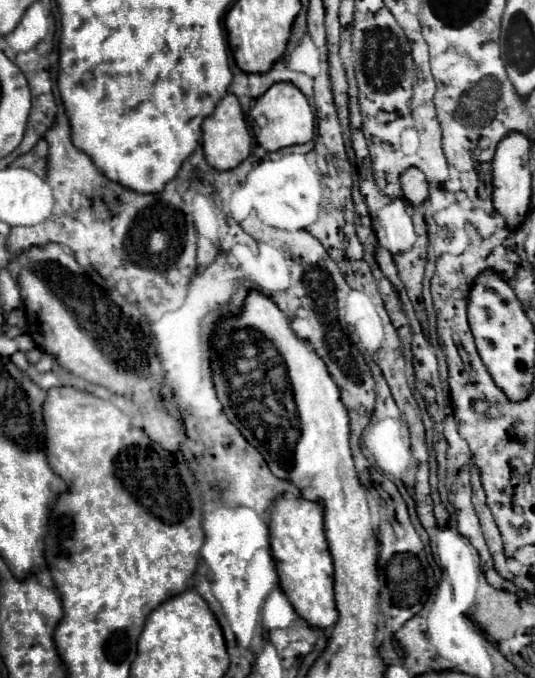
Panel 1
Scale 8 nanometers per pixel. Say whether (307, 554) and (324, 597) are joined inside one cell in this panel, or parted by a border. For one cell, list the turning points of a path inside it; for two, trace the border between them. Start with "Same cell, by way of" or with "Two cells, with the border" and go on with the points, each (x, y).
Same cell, by way of (318, 563)

